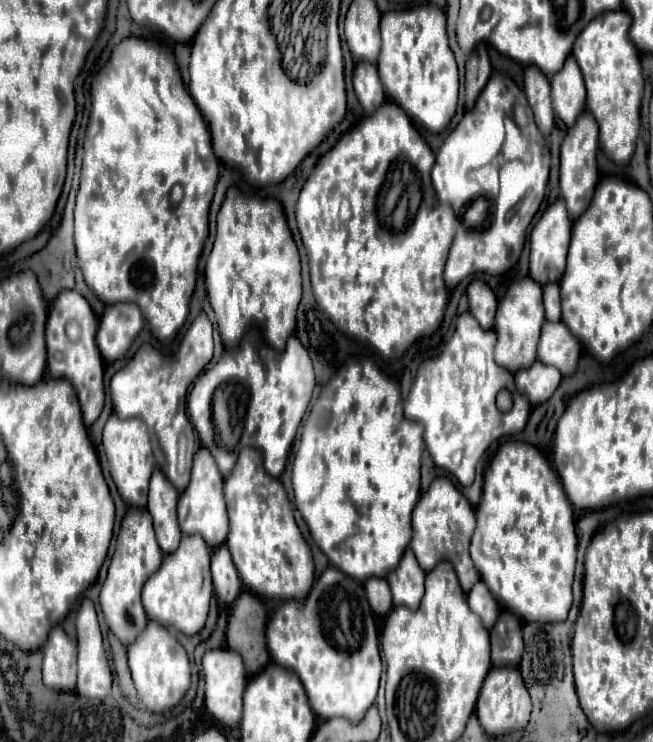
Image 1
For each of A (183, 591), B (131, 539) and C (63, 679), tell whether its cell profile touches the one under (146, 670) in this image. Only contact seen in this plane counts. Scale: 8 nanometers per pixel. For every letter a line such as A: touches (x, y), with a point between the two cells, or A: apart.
A: touches (159, 623)
B: touches (139, 634)
C: apart

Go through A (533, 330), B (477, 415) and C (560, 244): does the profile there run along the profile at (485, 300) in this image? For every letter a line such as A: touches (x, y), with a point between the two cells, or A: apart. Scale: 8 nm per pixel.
A: touches (495, 313)
B: touches (477, 320)
C: apart

